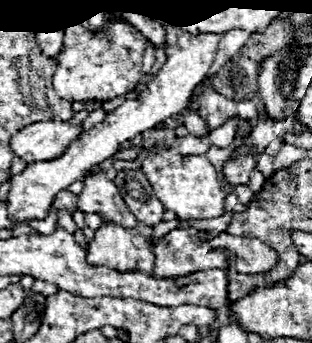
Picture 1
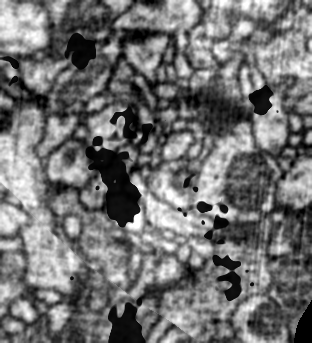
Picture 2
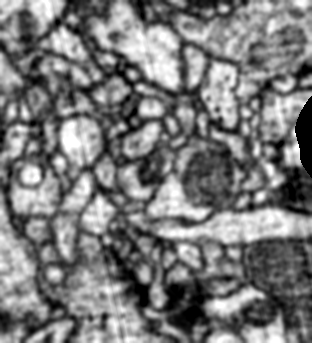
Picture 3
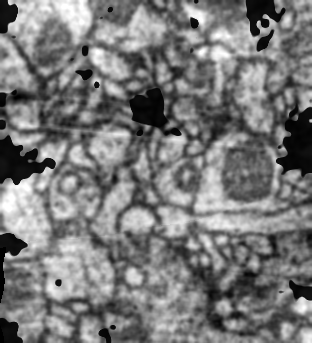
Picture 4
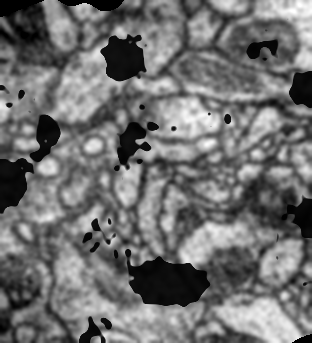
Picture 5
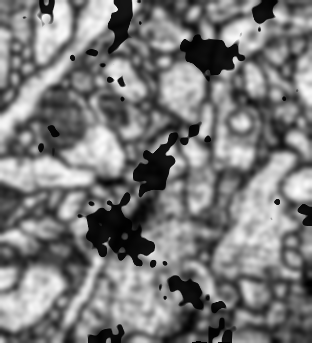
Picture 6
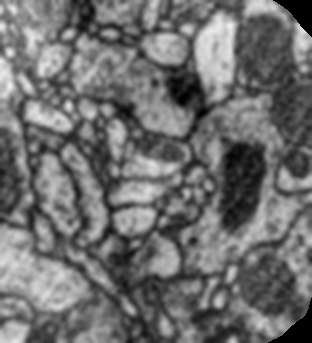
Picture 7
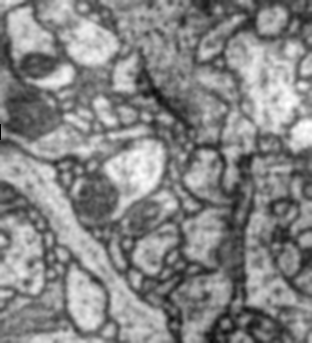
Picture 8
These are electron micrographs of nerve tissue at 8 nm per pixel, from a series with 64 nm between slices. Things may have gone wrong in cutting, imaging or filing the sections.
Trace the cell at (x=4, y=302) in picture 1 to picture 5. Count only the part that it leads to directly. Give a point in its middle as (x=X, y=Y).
(x=270, y=120)

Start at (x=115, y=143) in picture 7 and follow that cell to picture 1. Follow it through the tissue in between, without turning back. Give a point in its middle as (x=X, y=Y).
(x=100, y=194)

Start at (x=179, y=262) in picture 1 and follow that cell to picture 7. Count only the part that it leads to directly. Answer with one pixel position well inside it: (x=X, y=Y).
(x=128, y=222)

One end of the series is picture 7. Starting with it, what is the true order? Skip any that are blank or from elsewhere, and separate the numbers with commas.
7, 5, 2, 4, 3, 6, 8, 1

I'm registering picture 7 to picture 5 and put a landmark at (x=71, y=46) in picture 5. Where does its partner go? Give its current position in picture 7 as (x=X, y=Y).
(x=30, y=317)

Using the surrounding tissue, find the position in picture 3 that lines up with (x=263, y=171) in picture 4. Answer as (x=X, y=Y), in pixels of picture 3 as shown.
(x=227, y=177)

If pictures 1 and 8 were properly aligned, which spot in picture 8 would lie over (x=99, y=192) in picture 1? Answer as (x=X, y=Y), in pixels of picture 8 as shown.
(x=141, y=256)

